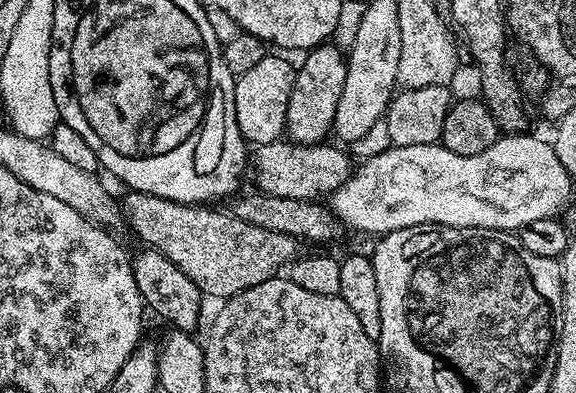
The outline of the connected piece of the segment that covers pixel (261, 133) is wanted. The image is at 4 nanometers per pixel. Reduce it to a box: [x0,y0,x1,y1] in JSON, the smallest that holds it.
[235,53,296,147]

